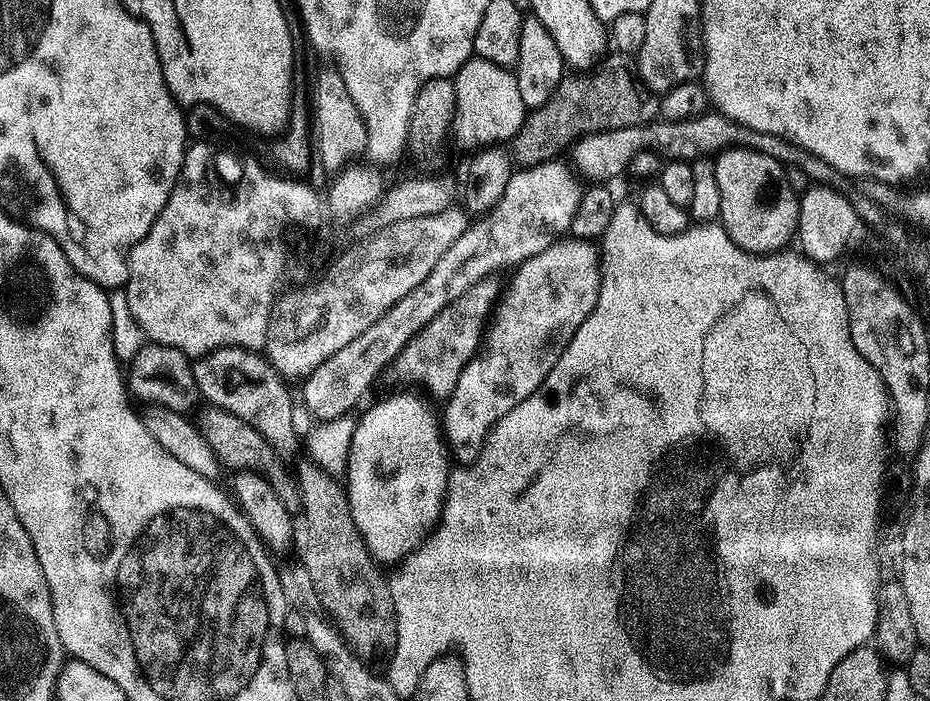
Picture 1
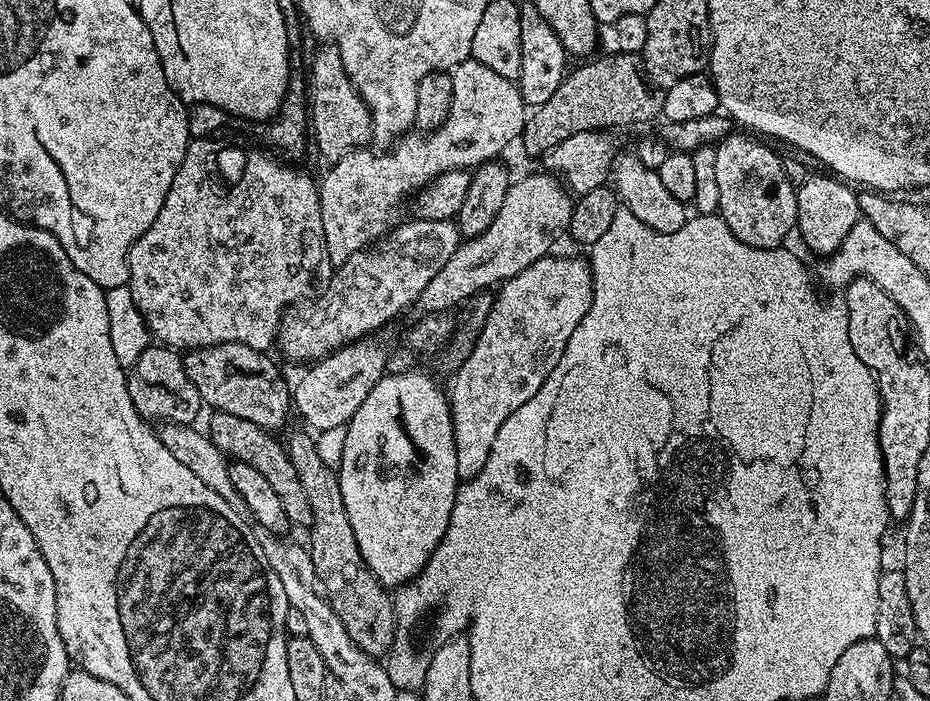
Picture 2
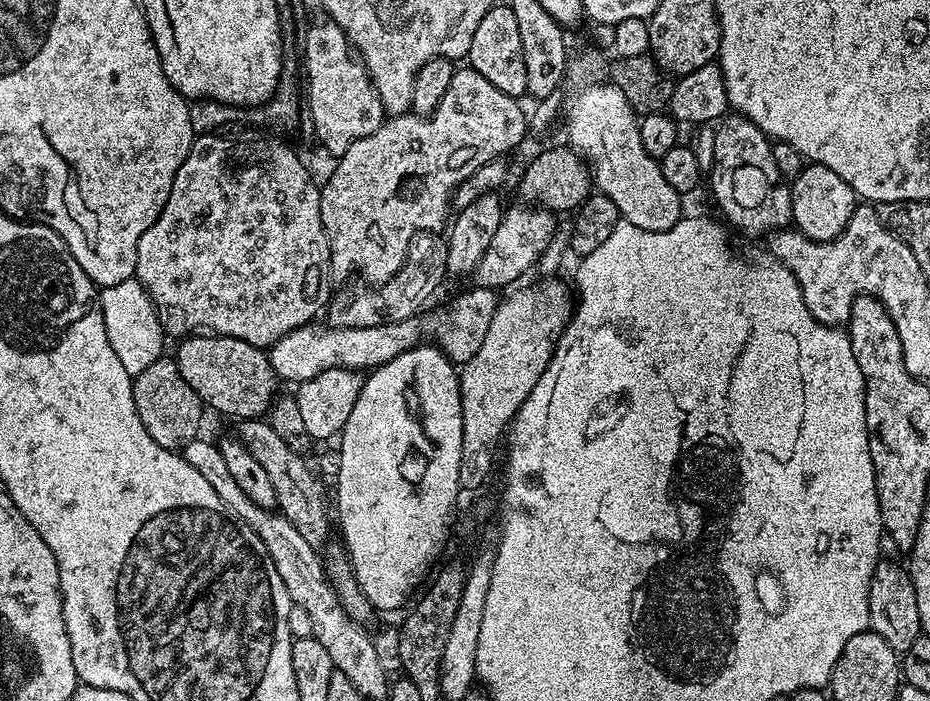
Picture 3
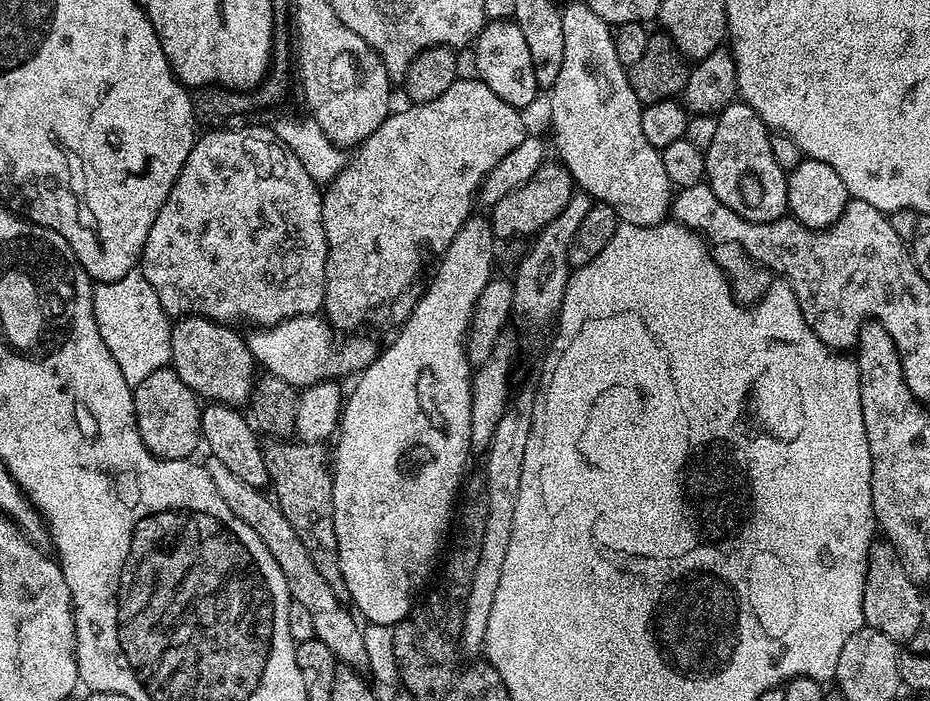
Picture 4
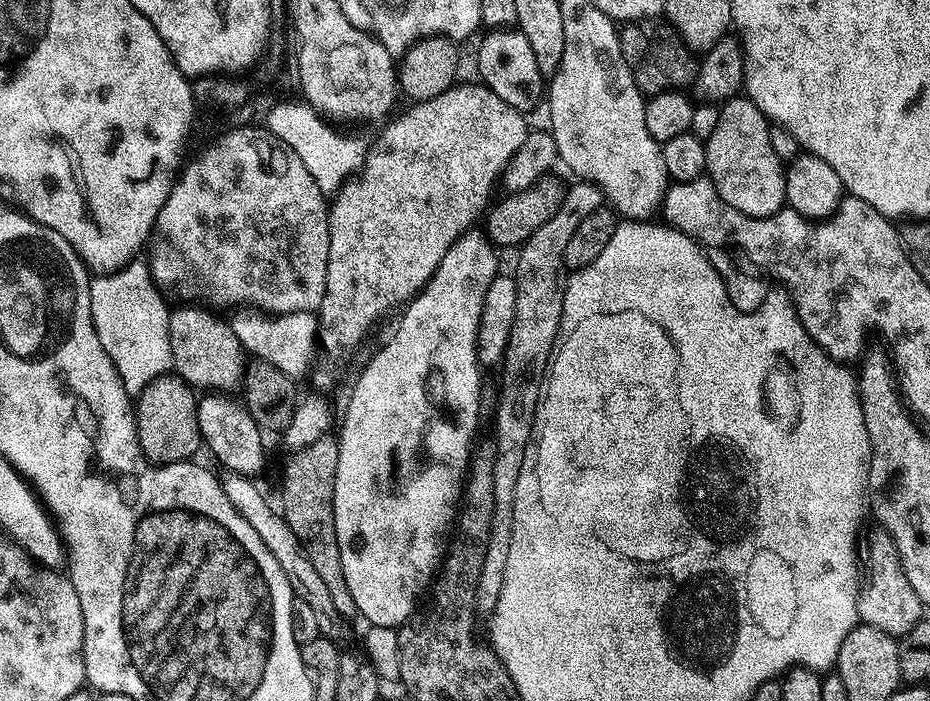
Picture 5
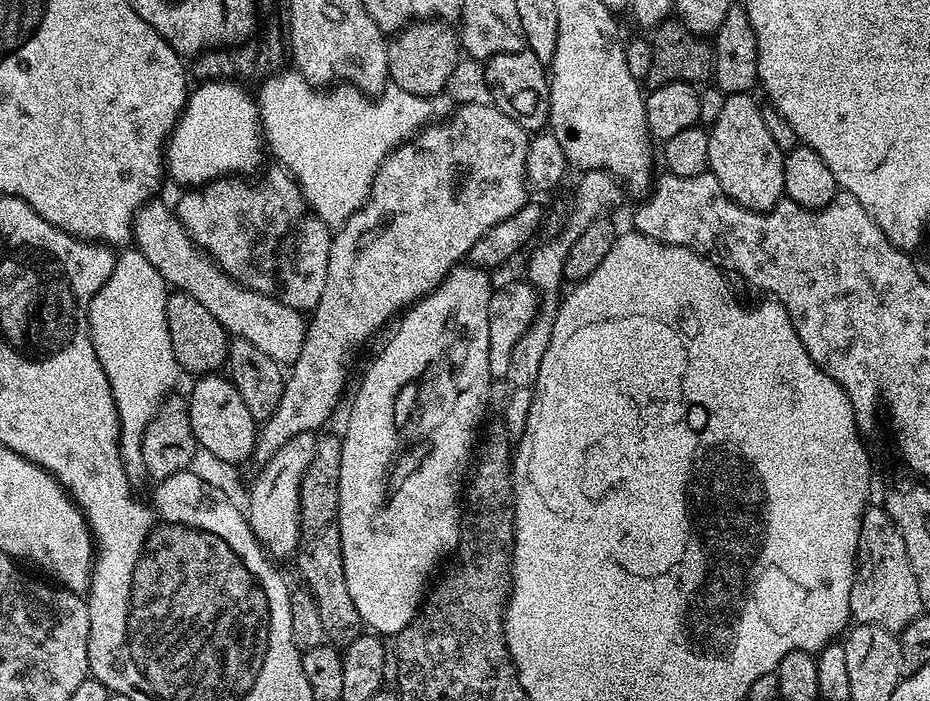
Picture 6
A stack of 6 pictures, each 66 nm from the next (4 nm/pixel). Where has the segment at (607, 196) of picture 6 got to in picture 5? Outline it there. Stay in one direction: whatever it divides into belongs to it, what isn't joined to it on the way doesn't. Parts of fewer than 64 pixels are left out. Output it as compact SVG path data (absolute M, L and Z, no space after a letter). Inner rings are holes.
M577 179L576 184L567 185L562 202L550 218L530 238L525 244L520 245L516 260L516 272L514 279L518 290L518 306L514 314L514 326L510 330L510 338L506 342L504 359L499 365L500 372L500 397L496 400L496 433L494 439L498 458L494 462L494 508L495 515L492 518L494 535L492 541L488 543L488 553L486 562L482 566L482 574L478 582L476 591L476 602L481 609L491 610L495 608L498 598L502 594L502 578L506 574L506 554L510 554L510 542L512 541L512 513L509 511L510 497L518 486L518 474L522 470L522 462L526 458L526 446L530 446L530 438L534 430L534 414L538 410L538 402L542 398L544 391L544 381L548 375L548 359L552 356L552 351L556 348L556 335L562 322L562 302L564 301L564 285L566 283L566 269L564 267L564 255L566 246L570 242L574 230L578 230L585 218L590 218L594 210L605 207L606 201L603 192L597 184L592 184L588 180Z

